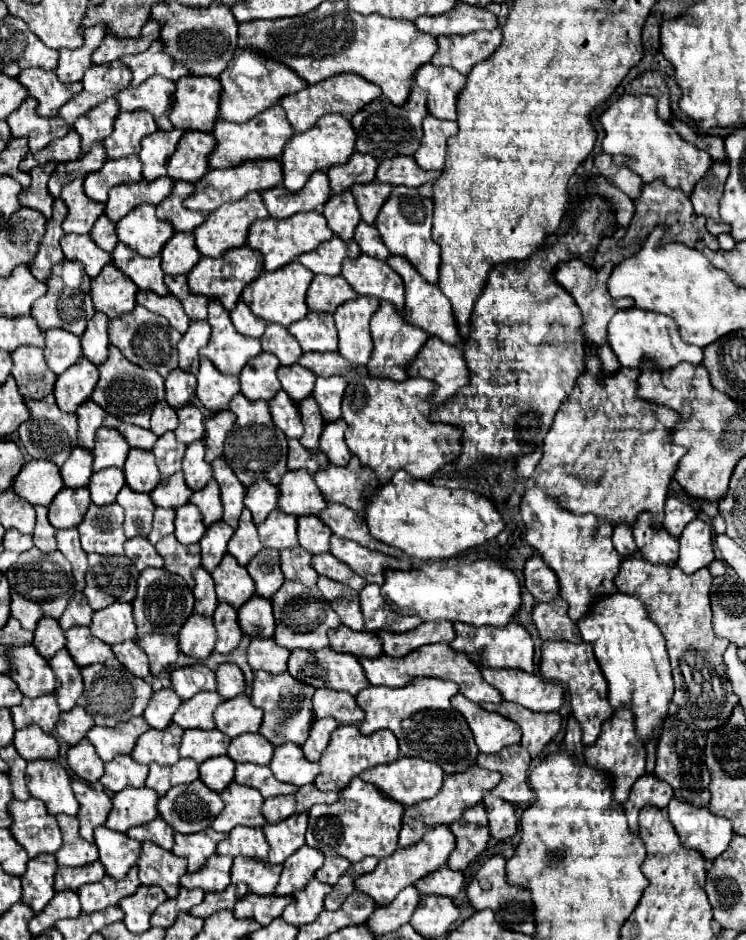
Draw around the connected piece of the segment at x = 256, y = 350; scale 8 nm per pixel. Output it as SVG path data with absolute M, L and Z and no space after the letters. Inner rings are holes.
M219 300L209 302L209 318L211 340L203 348L203 356L209 358L219 372L227 376L239 376L243 366L261 354L261 342L257 338L241 336L229 318L229 312L219 304Z

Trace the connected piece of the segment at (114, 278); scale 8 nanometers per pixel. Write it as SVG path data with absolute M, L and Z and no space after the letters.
M107 264L99 276L91 280L91 296L95 312L103 312L107 318L119 318L135 308L137 286L119 272L113 264Z

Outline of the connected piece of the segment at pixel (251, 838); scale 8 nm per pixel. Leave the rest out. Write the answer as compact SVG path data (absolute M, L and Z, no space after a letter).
M239 826L229 832L229 836L219 842L217 854L221 856L247 856L247 858L257 858L265 860L269 852L269 844L263 836L261 828L247 828Z

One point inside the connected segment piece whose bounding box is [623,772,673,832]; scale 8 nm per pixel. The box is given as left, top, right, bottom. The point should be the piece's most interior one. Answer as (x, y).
(648, 791)

